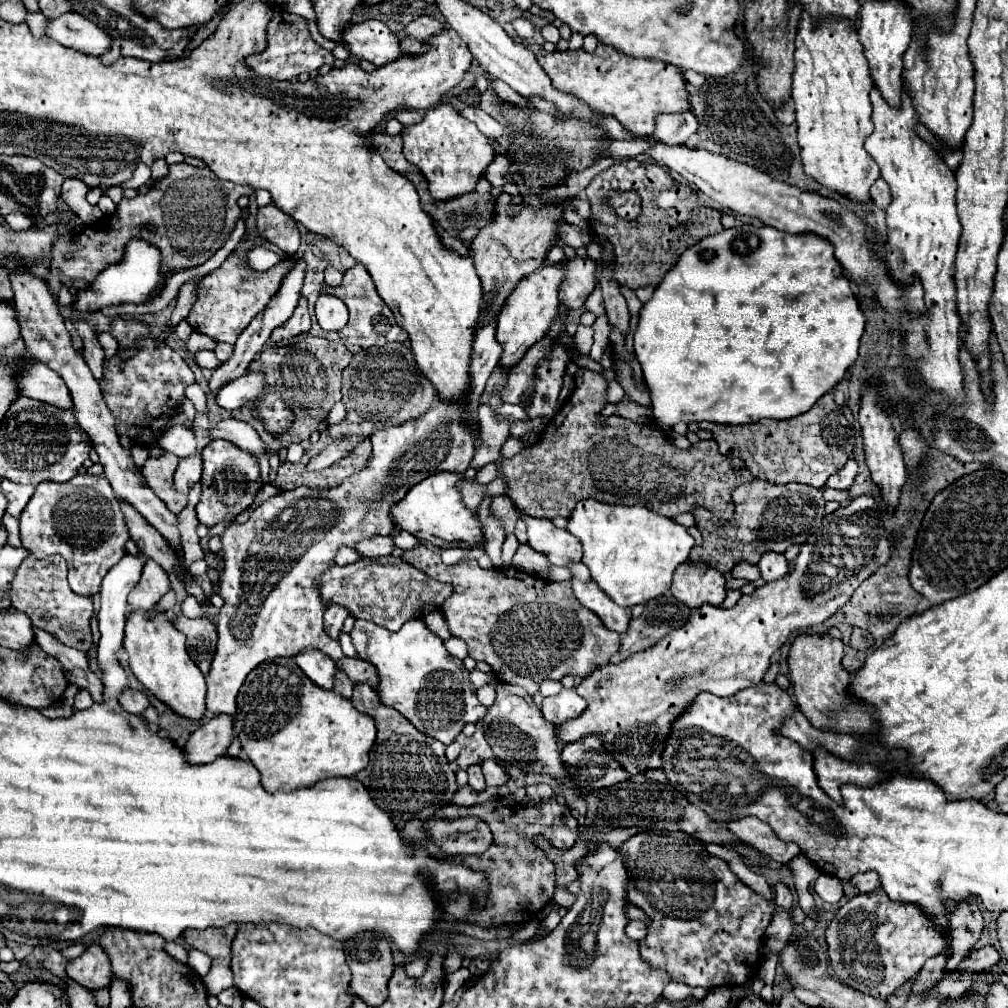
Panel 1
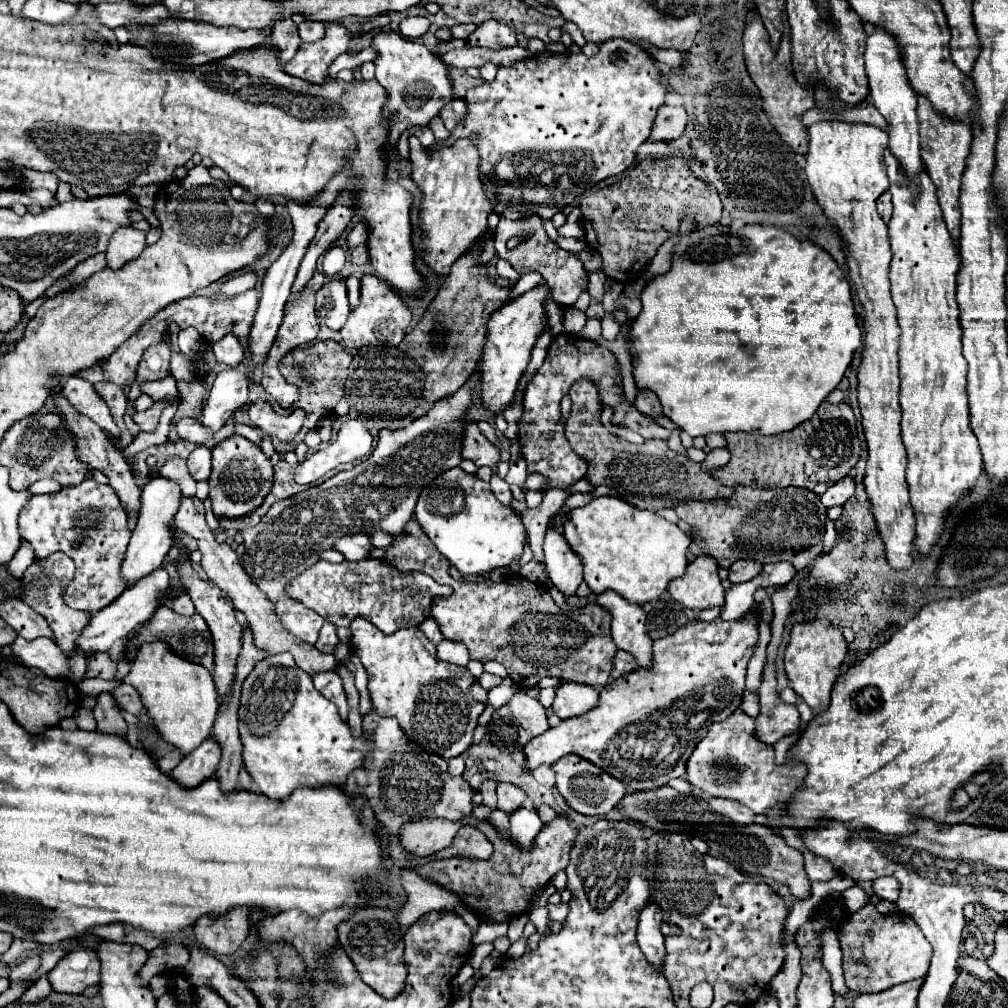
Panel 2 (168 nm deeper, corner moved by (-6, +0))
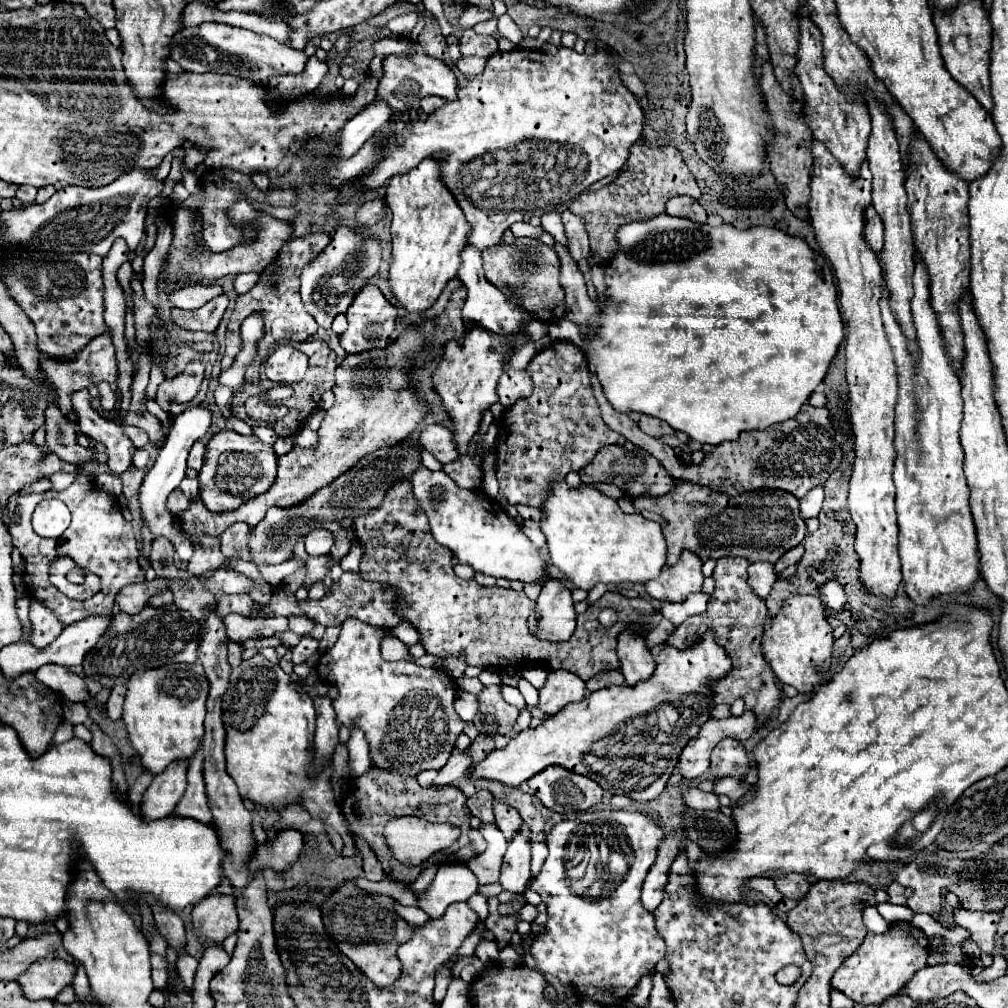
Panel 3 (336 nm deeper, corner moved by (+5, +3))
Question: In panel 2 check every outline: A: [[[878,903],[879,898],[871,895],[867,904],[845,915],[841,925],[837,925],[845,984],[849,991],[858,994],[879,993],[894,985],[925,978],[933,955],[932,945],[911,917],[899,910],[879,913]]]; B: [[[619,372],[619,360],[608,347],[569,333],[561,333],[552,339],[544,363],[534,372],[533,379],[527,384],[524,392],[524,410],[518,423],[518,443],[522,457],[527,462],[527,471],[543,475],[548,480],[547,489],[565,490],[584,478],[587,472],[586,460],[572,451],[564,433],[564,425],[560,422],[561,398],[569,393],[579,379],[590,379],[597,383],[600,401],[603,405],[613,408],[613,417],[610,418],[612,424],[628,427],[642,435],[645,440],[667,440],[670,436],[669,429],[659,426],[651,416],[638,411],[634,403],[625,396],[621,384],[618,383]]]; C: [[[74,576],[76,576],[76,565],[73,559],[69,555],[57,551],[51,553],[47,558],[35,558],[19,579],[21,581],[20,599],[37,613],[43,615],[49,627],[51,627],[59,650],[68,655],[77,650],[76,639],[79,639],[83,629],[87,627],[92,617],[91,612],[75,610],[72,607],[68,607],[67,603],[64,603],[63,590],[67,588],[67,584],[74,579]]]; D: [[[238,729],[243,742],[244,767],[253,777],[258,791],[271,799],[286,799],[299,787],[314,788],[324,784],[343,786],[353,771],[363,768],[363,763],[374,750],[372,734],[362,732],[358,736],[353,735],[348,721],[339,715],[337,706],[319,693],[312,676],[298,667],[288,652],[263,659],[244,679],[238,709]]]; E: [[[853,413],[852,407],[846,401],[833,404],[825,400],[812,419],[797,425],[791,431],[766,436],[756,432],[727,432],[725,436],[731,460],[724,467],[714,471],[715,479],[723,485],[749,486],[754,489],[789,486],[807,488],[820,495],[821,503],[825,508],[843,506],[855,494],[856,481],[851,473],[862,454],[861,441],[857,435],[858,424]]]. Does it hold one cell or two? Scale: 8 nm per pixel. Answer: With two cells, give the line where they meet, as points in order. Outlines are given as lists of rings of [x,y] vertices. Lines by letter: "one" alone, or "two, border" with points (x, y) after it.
A: one
B: one
C: one
D: one
E: two, border (850, 474), (848, 473), (833, 482), (820, 495)

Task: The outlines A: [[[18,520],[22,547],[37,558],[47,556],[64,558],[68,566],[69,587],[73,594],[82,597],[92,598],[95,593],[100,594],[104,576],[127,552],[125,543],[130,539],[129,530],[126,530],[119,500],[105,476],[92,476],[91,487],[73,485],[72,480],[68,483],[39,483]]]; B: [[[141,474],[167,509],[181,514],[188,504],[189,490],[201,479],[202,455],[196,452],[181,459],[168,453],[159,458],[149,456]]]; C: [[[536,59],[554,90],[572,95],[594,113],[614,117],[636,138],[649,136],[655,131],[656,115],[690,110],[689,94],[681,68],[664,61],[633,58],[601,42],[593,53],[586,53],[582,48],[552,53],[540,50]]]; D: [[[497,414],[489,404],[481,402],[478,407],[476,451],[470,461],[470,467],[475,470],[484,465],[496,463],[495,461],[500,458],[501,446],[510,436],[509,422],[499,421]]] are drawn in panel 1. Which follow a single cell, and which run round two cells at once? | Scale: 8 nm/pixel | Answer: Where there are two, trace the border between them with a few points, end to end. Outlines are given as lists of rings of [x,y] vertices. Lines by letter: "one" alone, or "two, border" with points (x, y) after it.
A: one
B: two, border (179, 459), (173, 473), (173, 487), (187, 495)
C: one
D: one

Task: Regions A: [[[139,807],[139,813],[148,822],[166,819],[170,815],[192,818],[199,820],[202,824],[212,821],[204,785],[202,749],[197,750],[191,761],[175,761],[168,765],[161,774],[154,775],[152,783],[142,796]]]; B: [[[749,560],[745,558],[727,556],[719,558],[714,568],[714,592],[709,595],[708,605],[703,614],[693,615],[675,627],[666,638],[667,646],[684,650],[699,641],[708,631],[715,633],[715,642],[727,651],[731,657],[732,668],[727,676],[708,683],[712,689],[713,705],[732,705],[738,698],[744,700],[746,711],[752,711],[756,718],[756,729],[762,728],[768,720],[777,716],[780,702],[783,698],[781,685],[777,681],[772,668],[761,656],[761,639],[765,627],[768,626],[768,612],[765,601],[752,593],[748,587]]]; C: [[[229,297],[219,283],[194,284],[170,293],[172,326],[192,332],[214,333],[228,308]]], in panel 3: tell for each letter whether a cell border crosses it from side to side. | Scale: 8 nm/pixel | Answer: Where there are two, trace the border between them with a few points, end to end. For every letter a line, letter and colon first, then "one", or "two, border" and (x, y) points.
A: two, border (188, 762), (186, 786), (183, 795), (173, 807), (173, 814)
B: one
C: two, border (223, 293), (194, 309), (172, 308)

